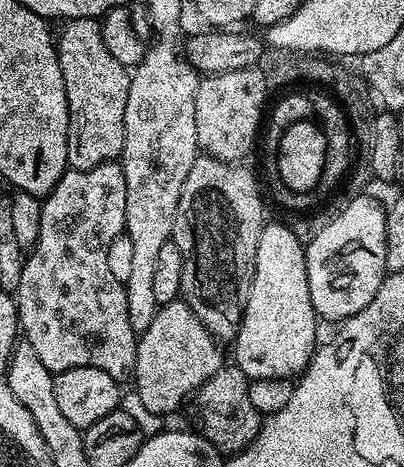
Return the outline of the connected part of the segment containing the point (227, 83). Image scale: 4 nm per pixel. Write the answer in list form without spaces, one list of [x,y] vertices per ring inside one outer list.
[[[254,66],[251,68],[244,68],[243,70],[227,70],[220,72],[214,76],[206,75],[204,79],[197,85],[197,93],[195,94],[195,130],[197,131],[197,147],[206,156],[214,156],[216,160],[227,160],[230,162],[241,162],[246,158],[245,155],[253,148],[253,143],[258,143],[259,133],[263,128],[263,117],[267,112],[267,100],[265,104],[265,92],[267,93],[267,76],[264,71],[260,72],[260,67]]]

